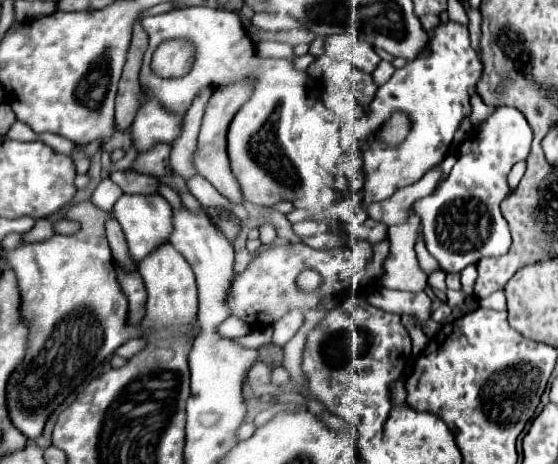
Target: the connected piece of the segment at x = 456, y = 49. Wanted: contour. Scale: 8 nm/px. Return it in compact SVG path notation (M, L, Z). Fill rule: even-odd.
M449 21L445 25L441 23L433 35L431 57L423 59L421 63L411 63L403 69L397 69L393 77L381 85L385 91L379 87L375 99L369 105L359 105L359 111L351 113L351 123L355 123L355 137L363 149L365 189L361 195L365 201L383 201L397 189L417 183L429 169L445 159L461 119L471 113L469 93L475 89L483 67L471 47L469 31ZM397 109L403 109L411 115L413 131L409 137L395 147L369 143L369 135L381 129L389 115Z

